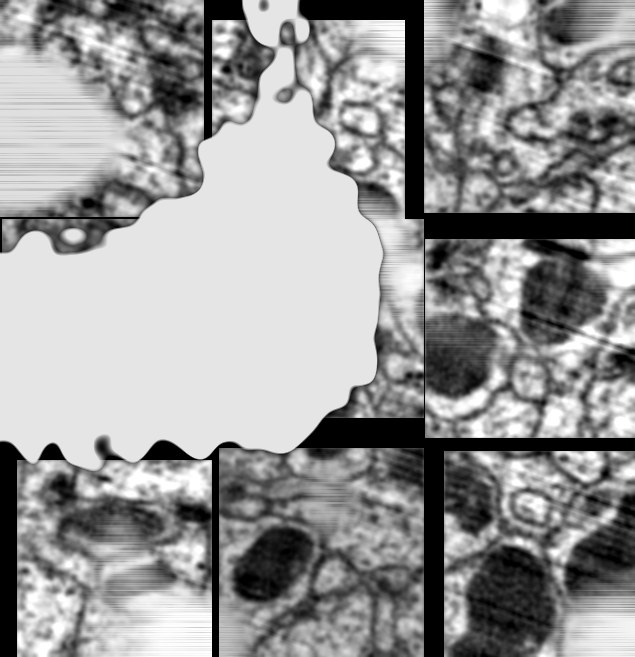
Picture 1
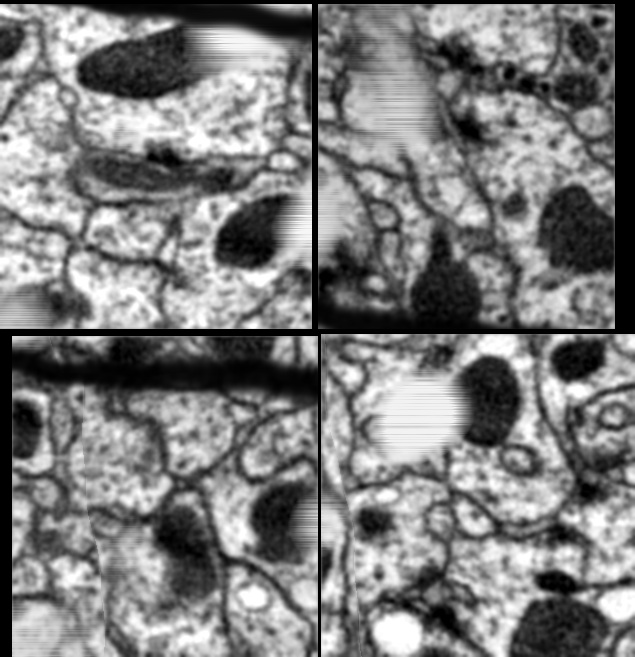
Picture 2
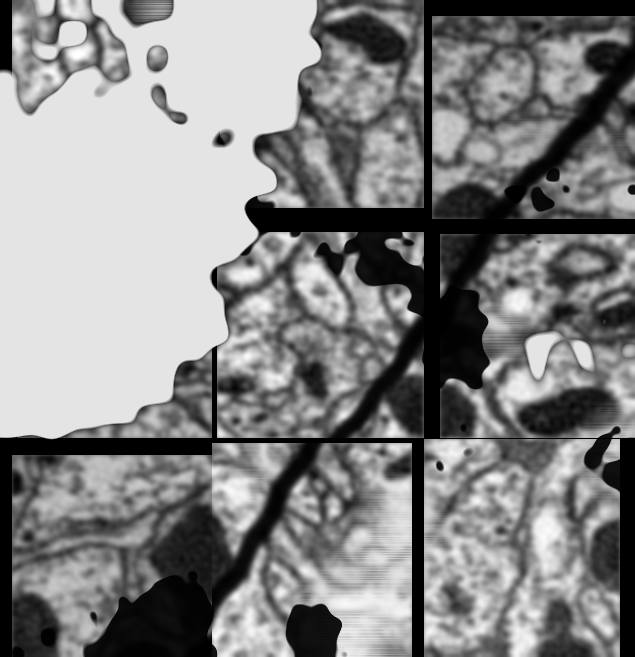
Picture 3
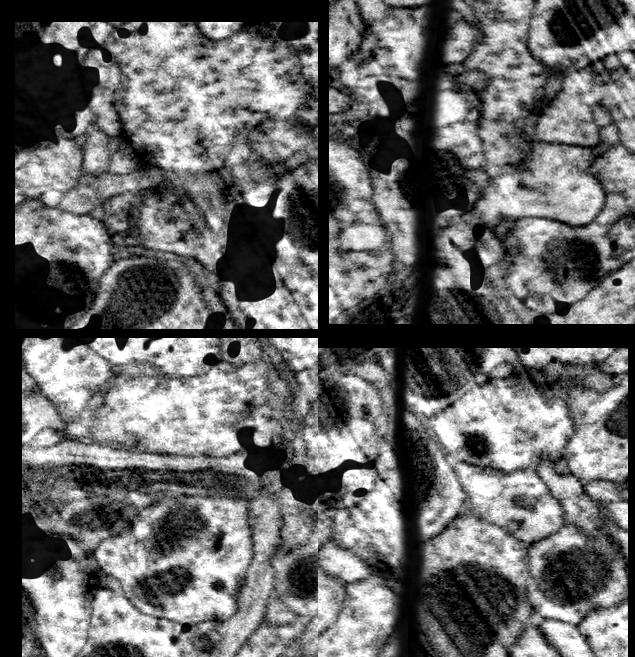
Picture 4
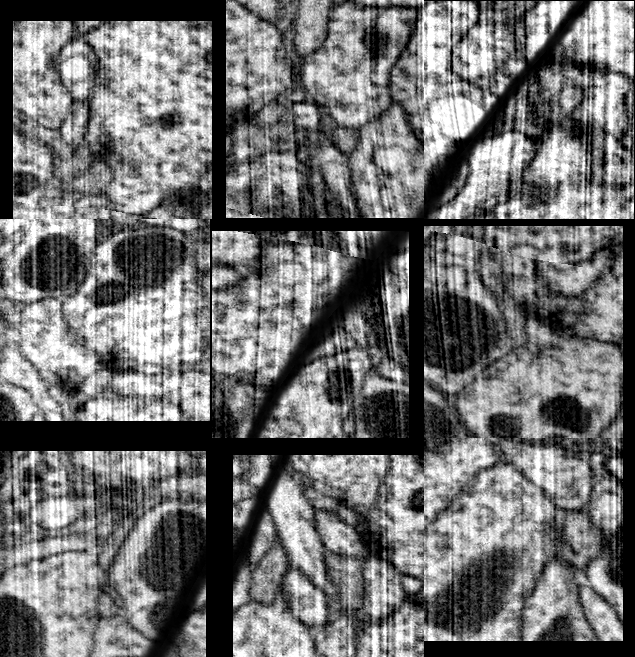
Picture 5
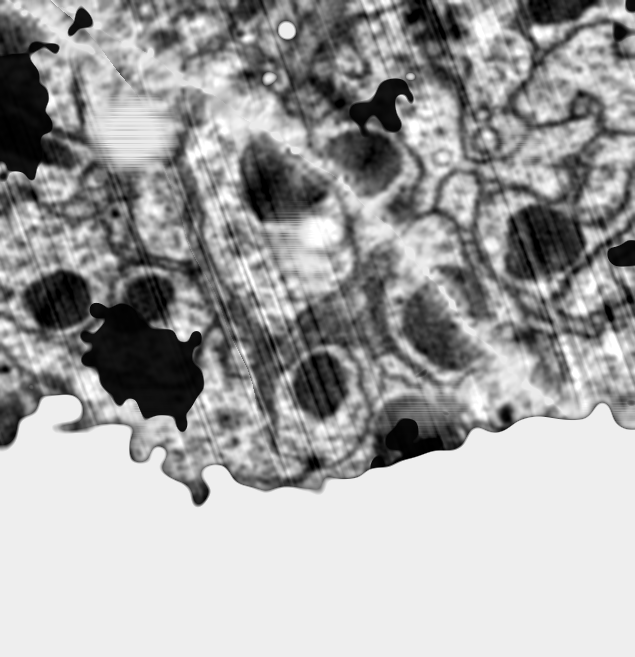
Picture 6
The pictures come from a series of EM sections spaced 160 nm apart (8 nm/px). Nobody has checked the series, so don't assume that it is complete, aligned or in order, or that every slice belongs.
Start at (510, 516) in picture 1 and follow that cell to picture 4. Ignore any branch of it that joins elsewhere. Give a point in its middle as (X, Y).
(517, 501)

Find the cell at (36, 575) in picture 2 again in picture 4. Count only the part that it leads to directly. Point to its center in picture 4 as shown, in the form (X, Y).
(335, 561)

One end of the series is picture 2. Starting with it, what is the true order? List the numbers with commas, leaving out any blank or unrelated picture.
2, 1, 6, 4, 5, 3

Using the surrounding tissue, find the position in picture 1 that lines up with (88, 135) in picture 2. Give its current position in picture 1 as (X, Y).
(106, 486)

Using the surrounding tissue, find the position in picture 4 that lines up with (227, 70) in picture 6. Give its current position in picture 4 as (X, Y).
(283, 119)

